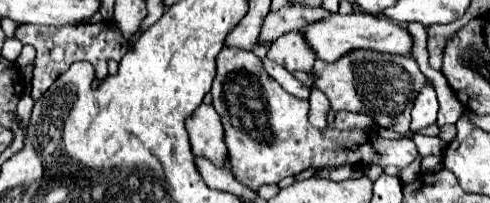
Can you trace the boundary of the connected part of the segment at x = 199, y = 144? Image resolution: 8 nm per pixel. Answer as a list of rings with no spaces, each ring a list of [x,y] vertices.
[[[202,104],[188,120],[186,130],[190,134],[192,152],[196,158],[206,158],[216,166],[228,162],[228,148],[224,140],[224,128],[214,106]]]

